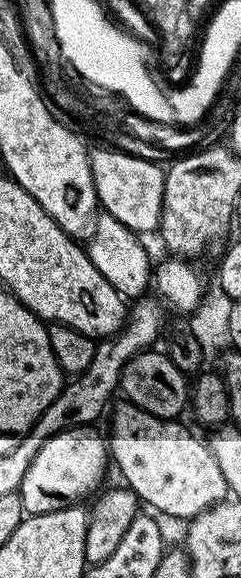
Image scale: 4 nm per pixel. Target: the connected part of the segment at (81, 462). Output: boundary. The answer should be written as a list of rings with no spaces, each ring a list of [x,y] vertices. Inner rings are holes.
[[[90,427],[66,428],[56,436],[51,436],[37,450],[29,468],[18,486],[19,497],[27,516],[45,514],[78,505],[103,480],[109,468],[109,444]]]

